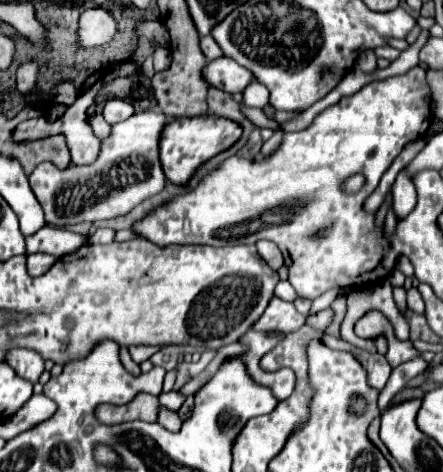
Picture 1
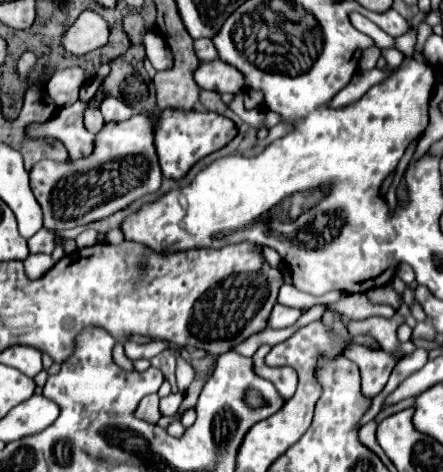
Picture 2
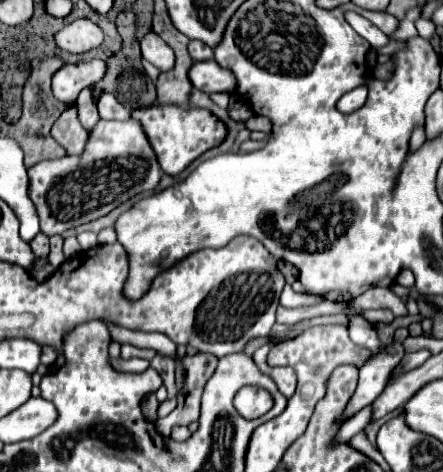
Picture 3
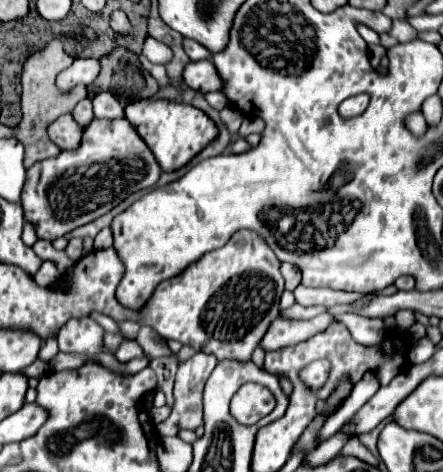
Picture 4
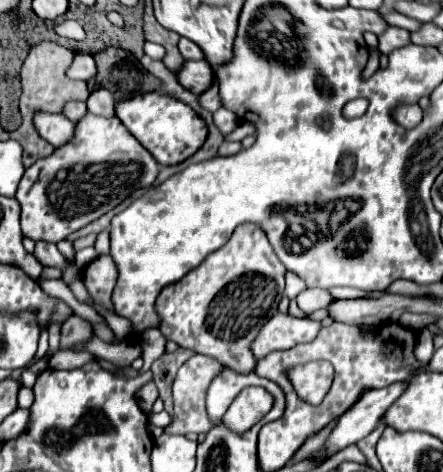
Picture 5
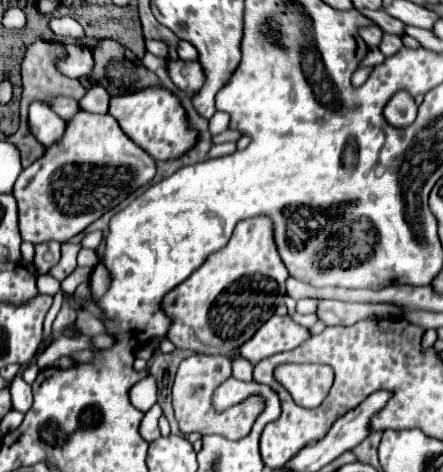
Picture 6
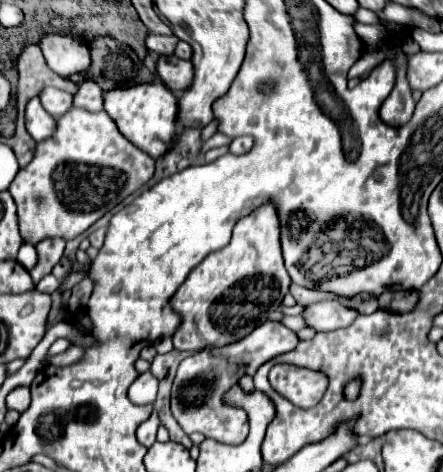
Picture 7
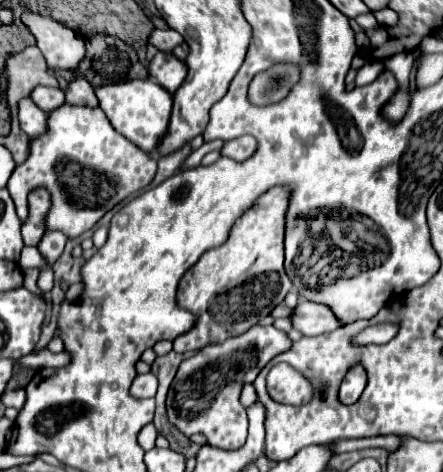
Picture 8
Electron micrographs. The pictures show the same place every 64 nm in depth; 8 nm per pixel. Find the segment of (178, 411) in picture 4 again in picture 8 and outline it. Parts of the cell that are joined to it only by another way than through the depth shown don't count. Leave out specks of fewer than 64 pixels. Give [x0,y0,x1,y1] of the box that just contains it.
[166,324,292,450]

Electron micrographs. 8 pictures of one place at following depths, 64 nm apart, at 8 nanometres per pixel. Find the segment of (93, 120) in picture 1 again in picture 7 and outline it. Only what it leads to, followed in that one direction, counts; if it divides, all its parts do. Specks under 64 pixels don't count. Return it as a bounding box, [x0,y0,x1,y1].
[40,88,72,118]

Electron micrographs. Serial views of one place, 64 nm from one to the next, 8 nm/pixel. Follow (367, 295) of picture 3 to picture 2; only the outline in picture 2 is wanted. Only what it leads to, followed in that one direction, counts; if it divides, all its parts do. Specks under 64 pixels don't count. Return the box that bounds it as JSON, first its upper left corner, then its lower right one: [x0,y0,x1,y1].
[366,284,400,308]

